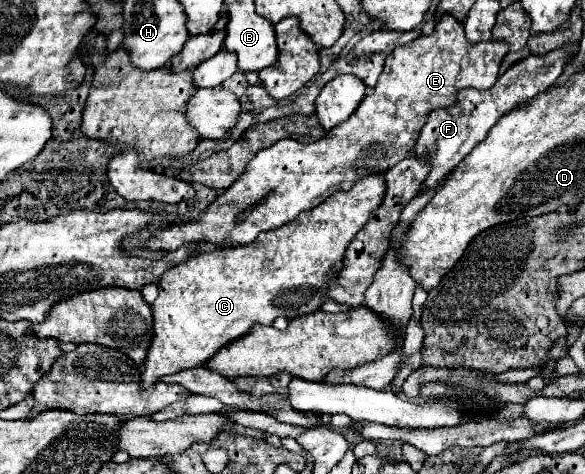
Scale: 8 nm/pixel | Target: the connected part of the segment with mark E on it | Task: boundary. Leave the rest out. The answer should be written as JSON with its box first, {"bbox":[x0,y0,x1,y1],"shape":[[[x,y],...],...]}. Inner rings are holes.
{"bbox":[146,16,508,252],"shape":[[[442,16],[432,34],[420,36],[414,42],[394,48],[392,54],[388,54],[378,84],[368,96],[364,96],[360,106],[354,110],[354,114],[344,124],[330,130],[322,140],[316,140],[310,144],[304,144],[298,140],[278,140],[272,148],[260,150],[250,160],[246,172],[240,174],[240,178],[230,188],[226,188],[208,206],[206,212],[202,212],[194,220],[184,220],[184,222],[168,226],[166,230],[150,238],[146,246],[152,250],[172,252],[178,246],[190,244],[190,242],[212,242],[218,246],[250,244],[260,232],[268,232],[268,230],[288,224],[290,220],[298,218],[300,212],[310,210],[312,206],[318,206],[328,196],[332,196],[336,190],[350,190],[358,178],[372,174],[372,172],[384,174],[388,168],[404,160],[404,156],[412,154],[412,144],[416,144],[416,136],[420,128],[424,126],[426,114],[430,110],[452,106],[456,102],[456,92],[460,88],[468,88],[468,86],[478,88],[478,90],[490,88],[498,78],[500,62],[506,56],[506,52],[508,52],[508,46],[500,44],[500,40],[472,44],[470,40],[466,40],[462,22],[458,22],[454,16]],[[248,206],[254,206],[254,210],[244,220],[236,220],[236,216],[244,212]]]}

